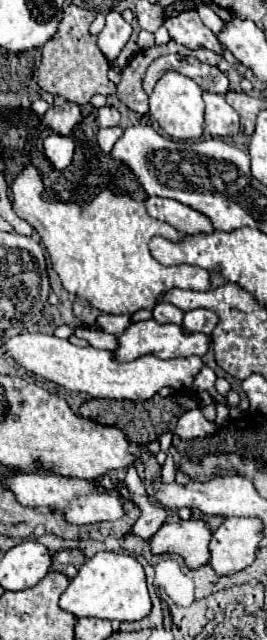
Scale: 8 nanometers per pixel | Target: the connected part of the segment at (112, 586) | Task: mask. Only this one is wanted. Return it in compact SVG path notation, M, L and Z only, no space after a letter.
M101 551L87 559L67 591L59 599L59 607L75 617L95 617L109 621L139 621L151 613L151 599L145 573L139 561L127 553Z

